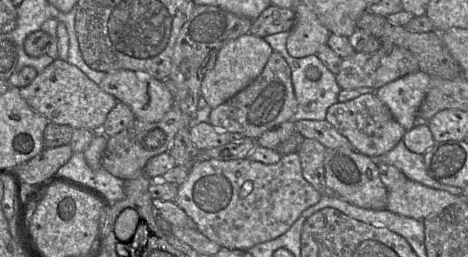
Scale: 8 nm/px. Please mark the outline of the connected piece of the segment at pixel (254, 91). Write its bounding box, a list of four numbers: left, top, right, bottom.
[209,51,297,139]

